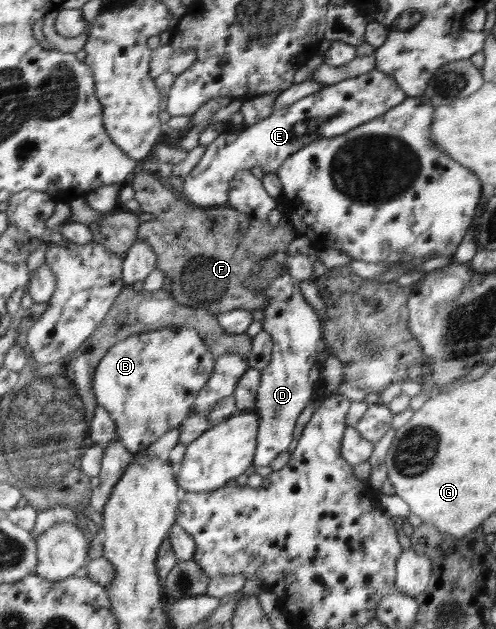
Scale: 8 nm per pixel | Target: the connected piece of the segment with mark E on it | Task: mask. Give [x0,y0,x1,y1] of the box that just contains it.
[184,68,409,208]

